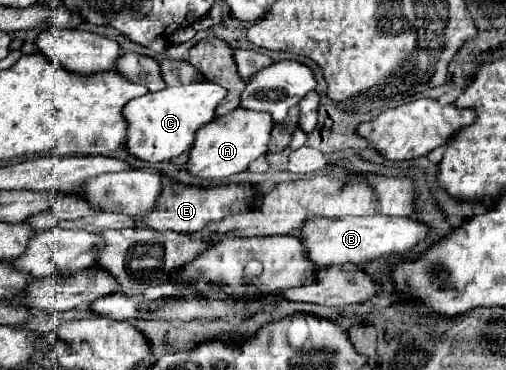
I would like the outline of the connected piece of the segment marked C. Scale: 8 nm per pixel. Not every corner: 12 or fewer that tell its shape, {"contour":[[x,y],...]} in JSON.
{"contour":[[203,80],[133,98],[125,148],[189,152],[227,90]]}

